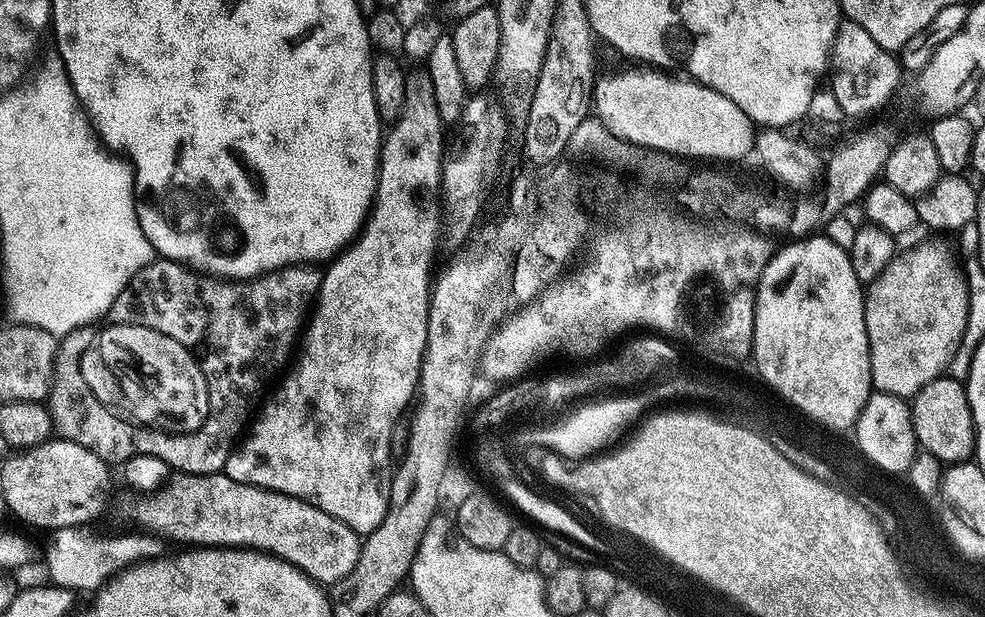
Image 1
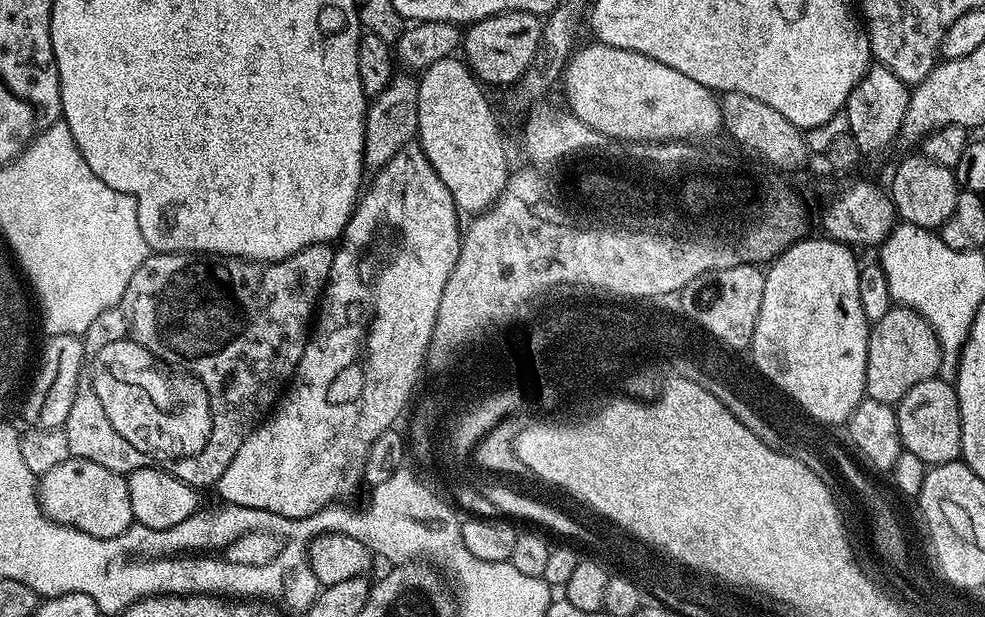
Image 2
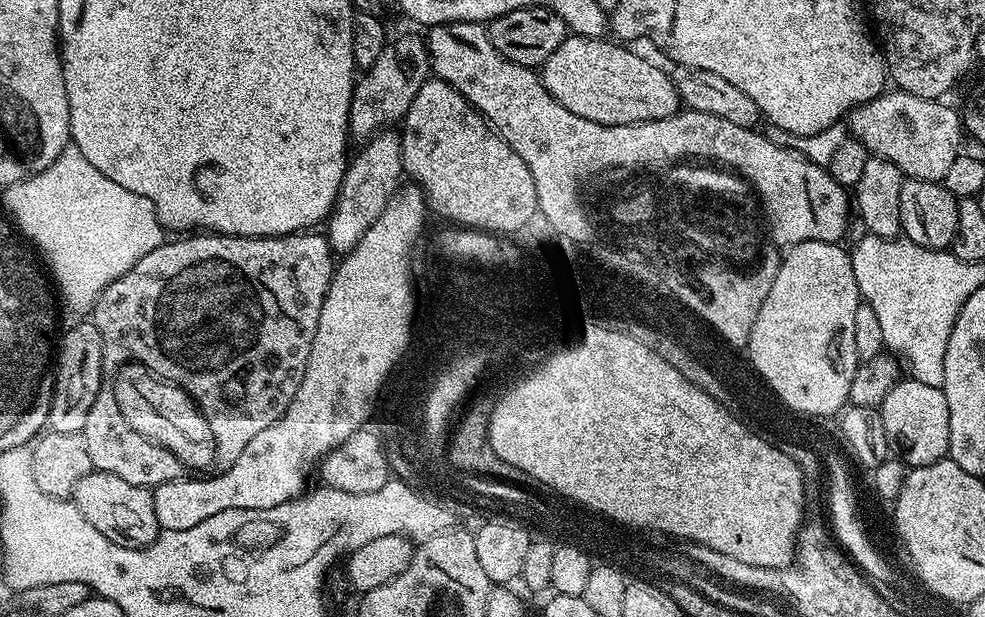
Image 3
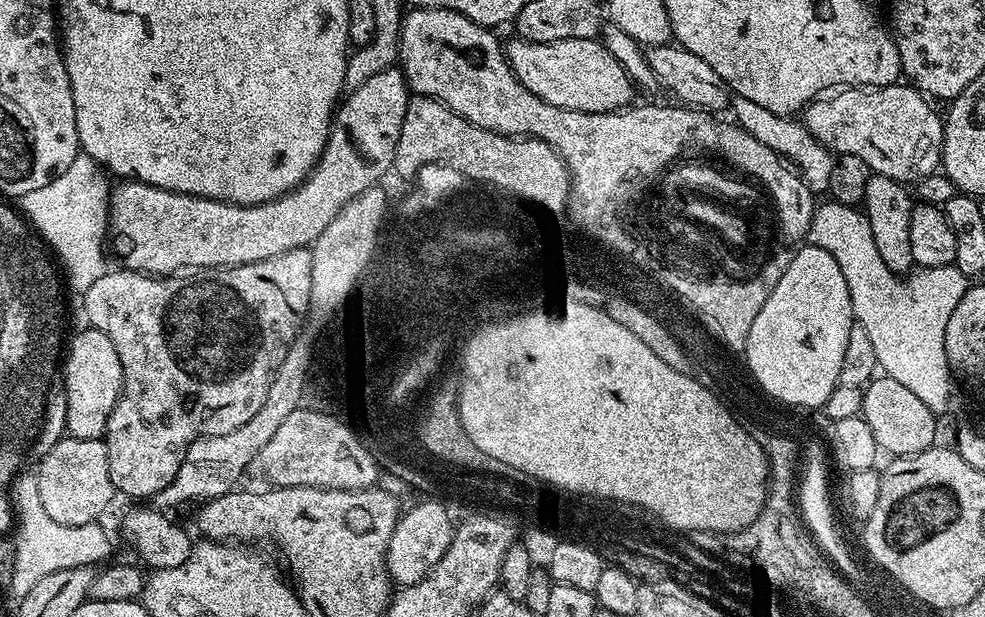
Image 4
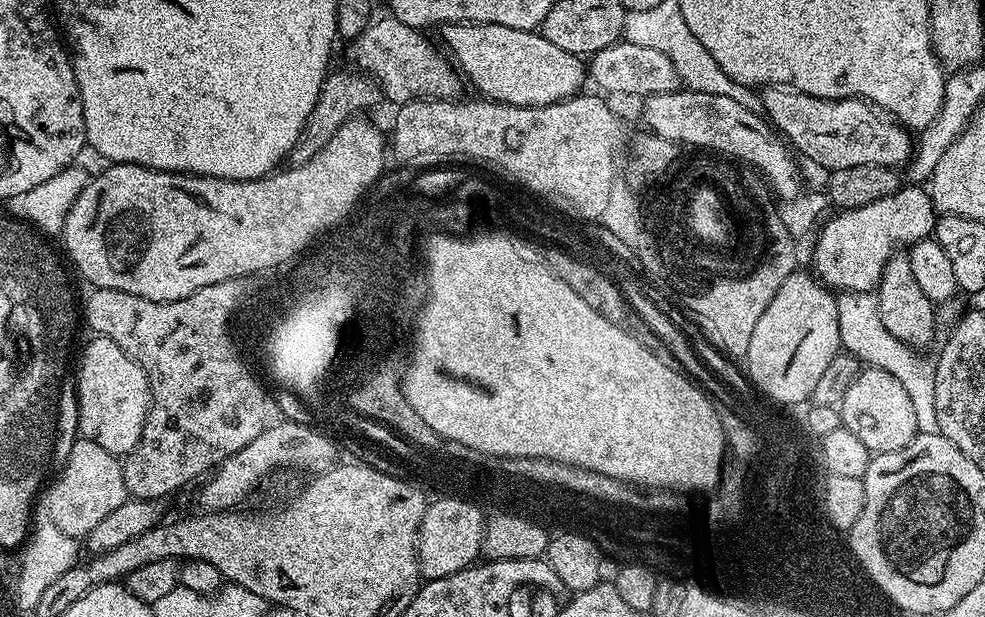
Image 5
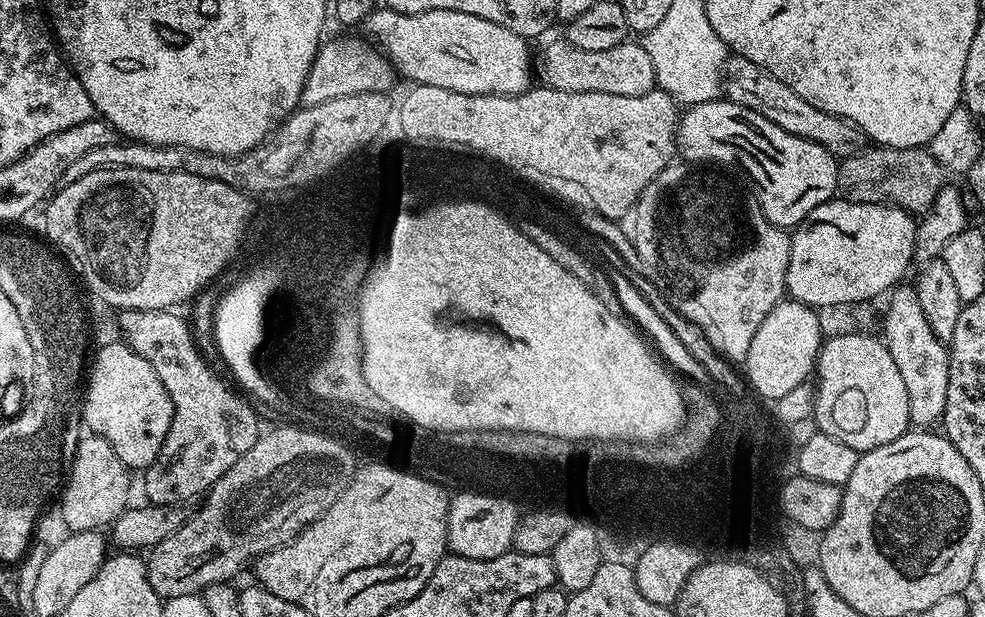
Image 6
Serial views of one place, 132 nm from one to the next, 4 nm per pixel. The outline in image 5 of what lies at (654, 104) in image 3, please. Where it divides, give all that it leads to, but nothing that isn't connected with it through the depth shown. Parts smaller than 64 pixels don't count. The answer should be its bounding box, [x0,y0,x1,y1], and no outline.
[439,24,586,108]

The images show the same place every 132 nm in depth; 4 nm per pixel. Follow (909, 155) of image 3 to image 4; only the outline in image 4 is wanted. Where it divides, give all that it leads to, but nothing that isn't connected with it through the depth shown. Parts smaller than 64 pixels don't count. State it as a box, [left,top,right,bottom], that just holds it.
[802,82,944,186]

